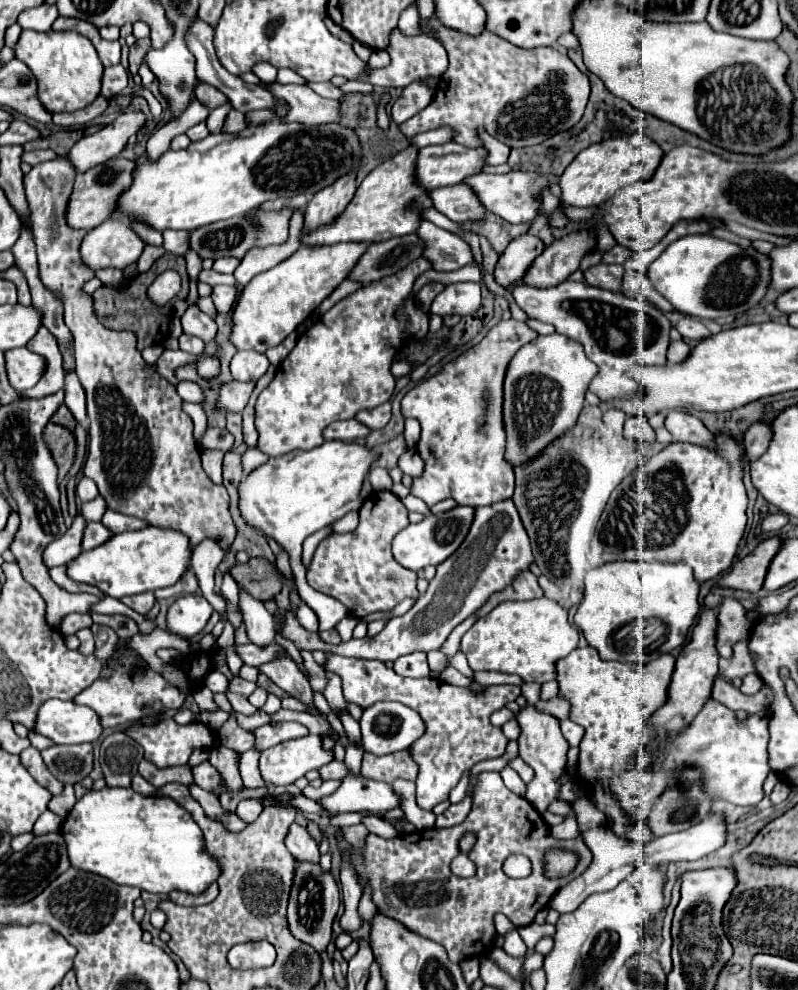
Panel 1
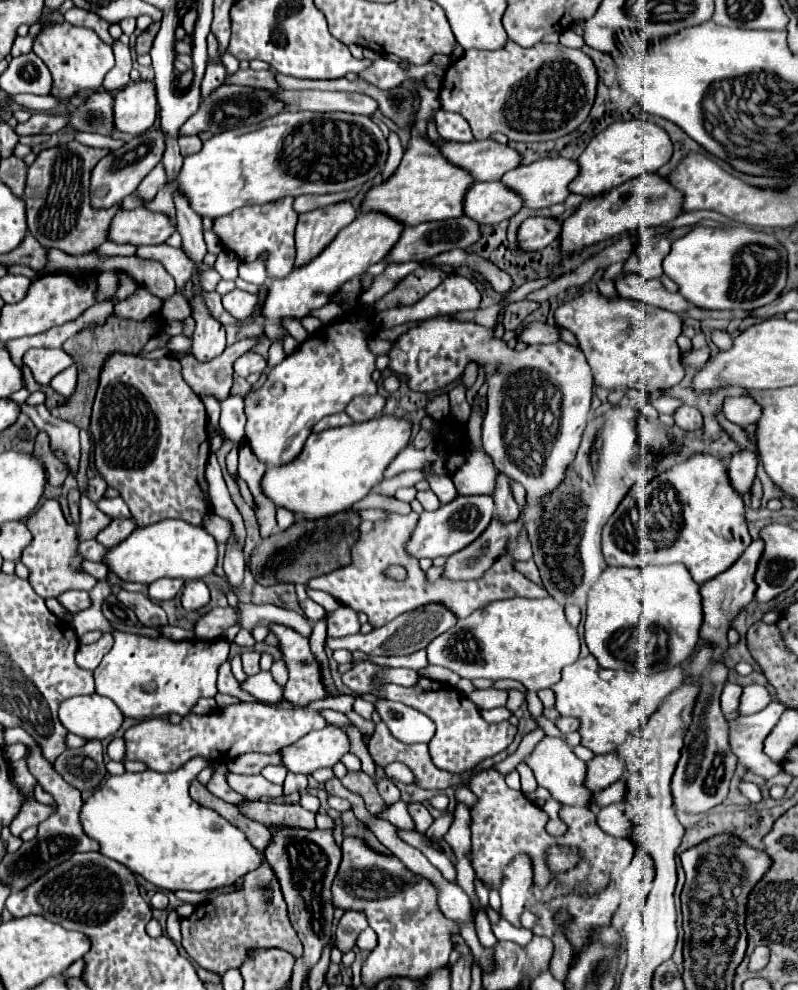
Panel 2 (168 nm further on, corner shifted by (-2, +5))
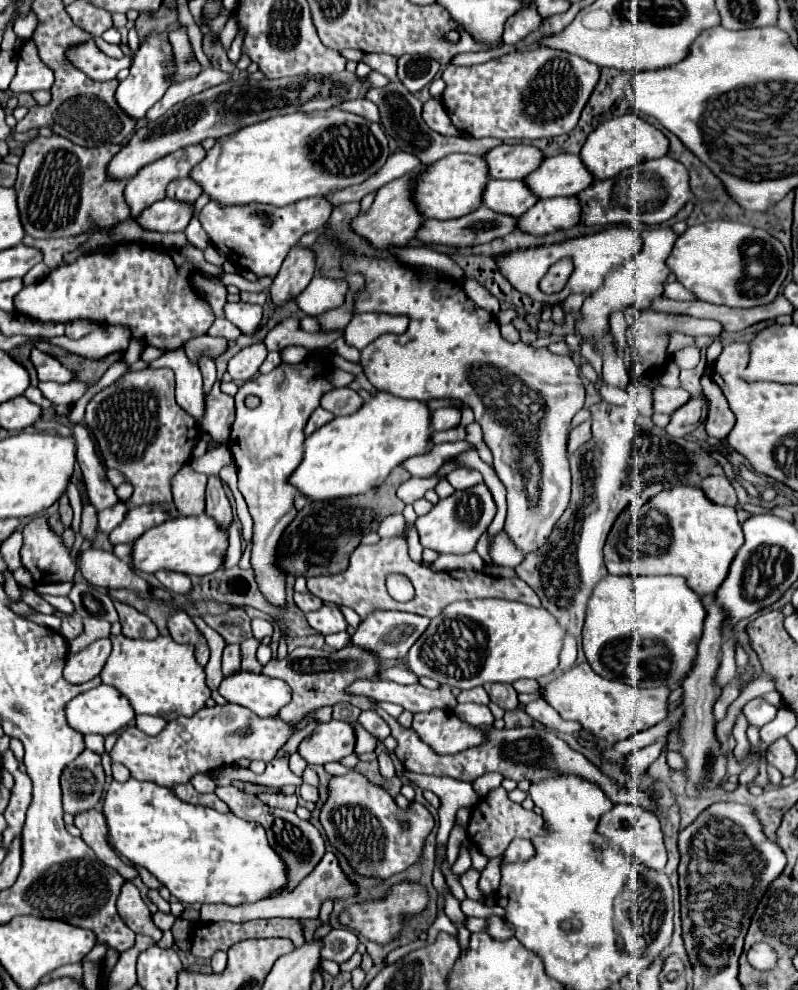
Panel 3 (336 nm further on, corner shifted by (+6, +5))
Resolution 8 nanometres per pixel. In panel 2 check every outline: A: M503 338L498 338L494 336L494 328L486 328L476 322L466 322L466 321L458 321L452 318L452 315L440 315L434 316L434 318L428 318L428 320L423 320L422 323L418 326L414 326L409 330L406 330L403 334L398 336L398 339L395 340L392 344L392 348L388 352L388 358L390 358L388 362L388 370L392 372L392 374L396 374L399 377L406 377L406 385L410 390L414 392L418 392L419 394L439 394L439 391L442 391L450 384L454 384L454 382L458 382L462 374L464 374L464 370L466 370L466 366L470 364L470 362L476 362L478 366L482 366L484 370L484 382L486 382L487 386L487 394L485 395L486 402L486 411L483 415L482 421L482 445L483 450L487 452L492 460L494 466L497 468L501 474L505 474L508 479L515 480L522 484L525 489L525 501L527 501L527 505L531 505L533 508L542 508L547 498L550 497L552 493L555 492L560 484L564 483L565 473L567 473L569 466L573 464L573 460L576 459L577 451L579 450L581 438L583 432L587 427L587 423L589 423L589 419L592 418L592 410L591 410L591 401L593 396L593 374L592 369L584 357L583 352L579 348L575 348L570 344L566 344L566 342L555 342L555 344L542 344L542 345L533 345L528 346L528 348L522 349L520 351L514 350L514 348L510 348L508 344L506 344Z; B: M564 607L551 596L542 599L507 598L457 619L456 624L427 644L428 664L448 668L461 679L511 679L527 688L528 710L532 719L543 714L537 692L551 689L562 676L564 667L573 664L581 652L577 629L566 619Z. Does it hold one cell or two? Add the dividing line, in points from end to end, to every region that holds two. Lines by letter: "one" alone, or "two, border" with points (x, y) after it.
A: one
B: one

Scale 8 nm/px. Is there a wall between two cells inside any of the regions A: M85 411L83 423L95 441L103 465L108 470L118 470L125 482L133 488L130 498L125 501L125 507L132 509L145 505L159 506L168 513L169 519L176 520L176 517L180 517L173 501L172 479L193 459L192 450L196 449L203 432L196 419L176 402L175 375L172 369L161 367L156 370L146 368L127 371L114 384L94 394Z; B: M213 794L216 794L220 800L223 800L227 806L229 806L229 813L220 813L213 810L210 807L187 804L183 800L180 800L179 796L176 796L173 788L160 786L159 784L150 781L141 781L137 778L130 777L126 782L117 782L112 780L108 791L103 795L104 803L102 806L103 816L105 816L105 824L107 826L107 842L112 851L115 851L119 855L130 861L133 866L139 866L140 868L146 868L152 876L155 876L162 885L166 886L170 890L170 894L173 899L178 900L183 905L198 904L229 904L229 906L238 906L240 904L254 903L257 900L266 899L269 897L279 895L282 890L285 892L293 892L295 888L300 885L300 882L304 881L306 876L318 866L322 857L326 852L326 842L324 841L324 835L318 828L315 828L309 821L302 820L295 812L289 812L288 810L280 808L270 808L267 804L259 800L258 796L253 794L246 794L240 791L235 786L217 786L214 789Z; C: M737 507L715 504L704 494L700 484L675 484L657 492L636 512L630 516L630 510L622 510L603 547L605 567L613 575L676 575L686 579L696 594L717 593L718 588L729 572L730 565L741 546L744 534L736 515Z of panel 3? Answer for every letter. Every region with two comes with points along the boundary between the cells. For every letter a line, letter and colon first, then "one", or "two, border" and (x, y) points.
A: one
B: two, border (229, 813), (257, 823), (263, 829), (267, 842), (283, 863), (286, 879), (283, 889)
C: one

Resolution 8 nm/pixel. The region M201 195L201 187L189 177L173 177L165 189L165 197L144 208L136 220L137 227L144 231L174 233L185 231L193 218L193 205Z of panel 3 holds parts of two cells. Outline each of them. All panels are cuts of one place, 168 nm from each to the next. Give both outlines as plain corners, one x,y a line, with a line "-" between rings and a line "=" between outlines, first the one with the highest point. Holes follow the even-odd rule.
173,177
165,189
165,197
187,205
194,205
200,195
201,187
193,183
189,177
=
164,197
163,200
144,208
133,219
136,220
137,227
143,228
144,231
184,233
193,215
193,205
177,203
177,200

